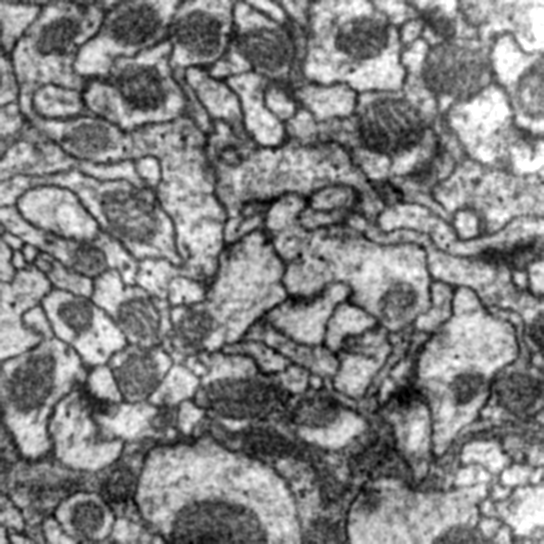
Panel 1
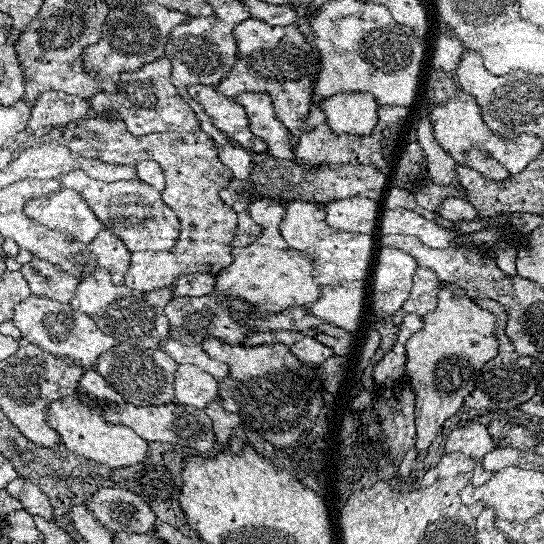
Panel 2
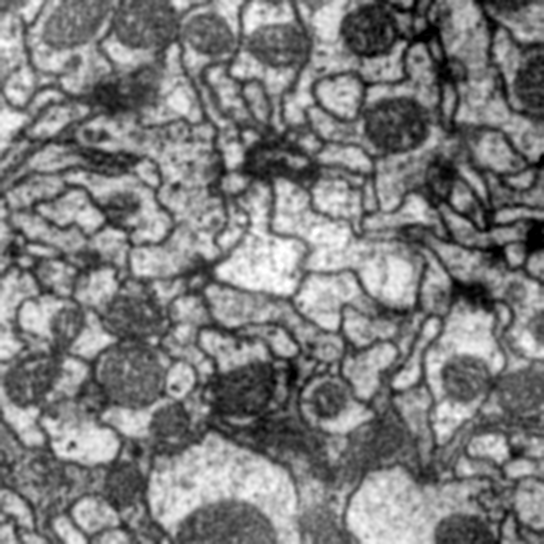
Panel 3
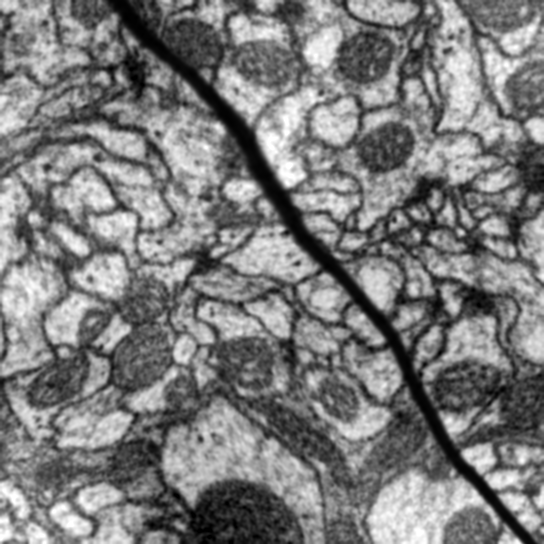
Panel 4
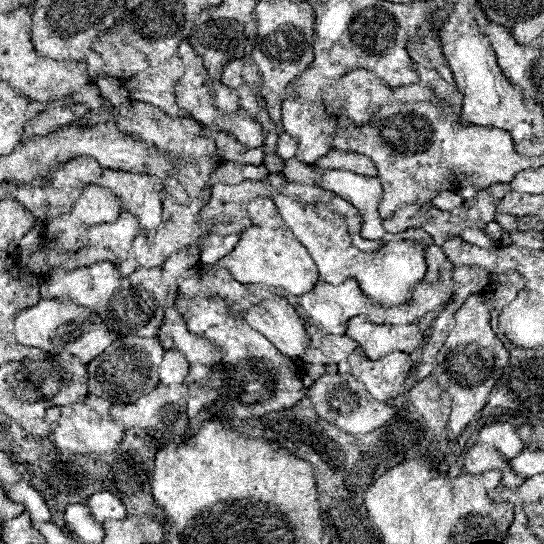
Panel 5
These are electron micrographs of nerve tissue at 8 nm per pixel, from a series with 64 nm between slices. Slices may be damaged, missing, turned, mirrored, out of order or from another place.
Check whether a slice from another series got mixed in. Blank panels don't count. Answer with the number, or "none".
none

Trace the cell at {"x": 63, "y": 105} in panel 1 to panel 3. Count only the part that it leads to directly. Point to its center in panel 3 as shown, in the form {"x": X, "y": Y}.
{"x": 55, "y": 120}

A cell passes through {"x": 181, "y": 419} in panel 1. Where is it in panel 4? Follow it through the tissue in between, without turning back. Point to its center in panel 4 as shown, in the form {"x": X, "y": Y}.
{"x": 203, "y": 373}

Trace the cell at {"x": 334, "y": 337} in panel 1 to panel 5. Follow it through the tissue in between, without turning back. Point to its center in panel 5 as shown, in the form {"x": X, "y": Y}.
{"x": 380, "y": 341}

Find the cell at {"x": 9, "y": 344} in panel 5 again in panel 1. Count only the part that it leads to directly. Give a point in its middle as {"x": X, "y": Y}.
{"x": 7, "y": 300}

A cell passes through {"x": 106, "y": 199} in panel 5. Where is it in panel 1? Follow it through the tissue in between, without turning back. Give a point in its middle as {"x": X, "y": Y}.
{"x": 58, "y": 211}

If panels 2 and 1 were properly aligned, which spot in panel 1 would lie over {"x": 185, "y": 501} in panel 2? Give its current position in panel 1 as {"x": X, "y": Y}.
{"x": 141, "y": 491}

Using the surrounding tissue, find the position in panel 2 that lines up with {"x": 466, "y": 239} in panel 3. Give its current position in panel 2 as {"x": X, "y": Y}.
{"x": 454, "y": 241}

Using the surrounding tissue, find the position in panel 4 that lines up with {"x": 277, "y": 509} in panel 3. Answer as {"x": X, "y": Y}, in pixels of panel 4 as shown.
{"x": 303, "y": 514}

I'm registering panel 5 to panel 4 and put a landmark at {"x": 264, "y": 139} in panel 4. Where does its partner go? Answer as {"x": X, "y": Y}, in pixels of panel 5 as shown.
{"x": 289, "y": 110}

